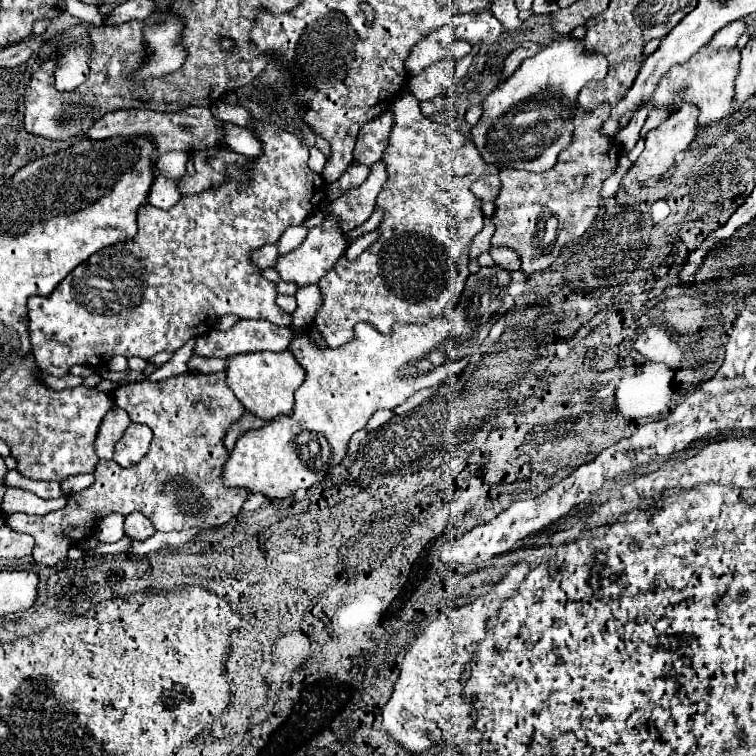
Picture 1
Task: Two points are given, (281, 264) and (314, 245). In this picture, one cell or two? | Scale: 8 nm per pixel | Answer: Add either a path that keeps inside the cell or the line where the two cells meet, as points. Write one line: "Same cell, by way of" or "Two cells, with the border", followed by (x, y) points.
Same cell, by way of (288, 267), (307, 246)

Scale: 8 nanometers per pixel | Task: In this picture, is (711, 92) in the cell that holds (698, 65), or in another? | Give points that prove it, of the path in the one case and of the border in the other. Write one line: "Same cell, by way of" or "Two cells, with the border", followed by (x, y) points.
Same cell, by way of (705, 78)

